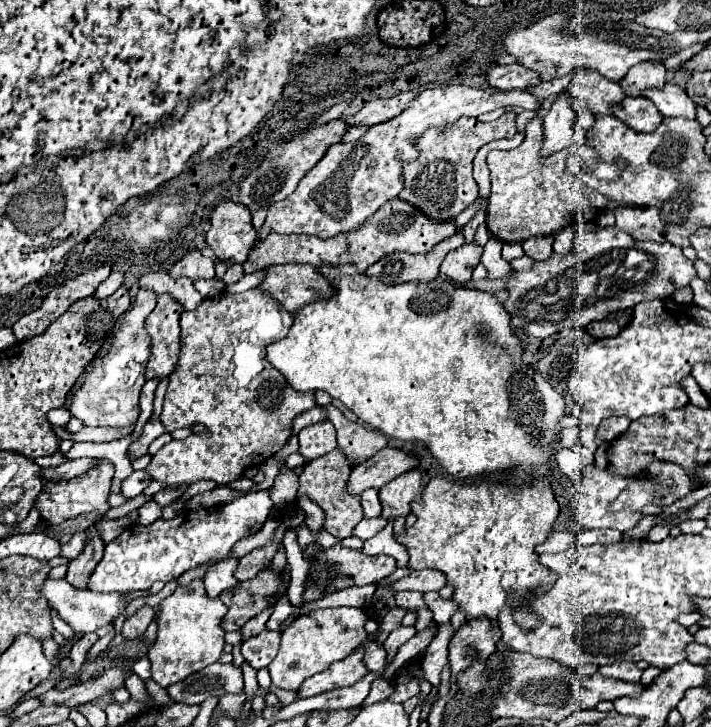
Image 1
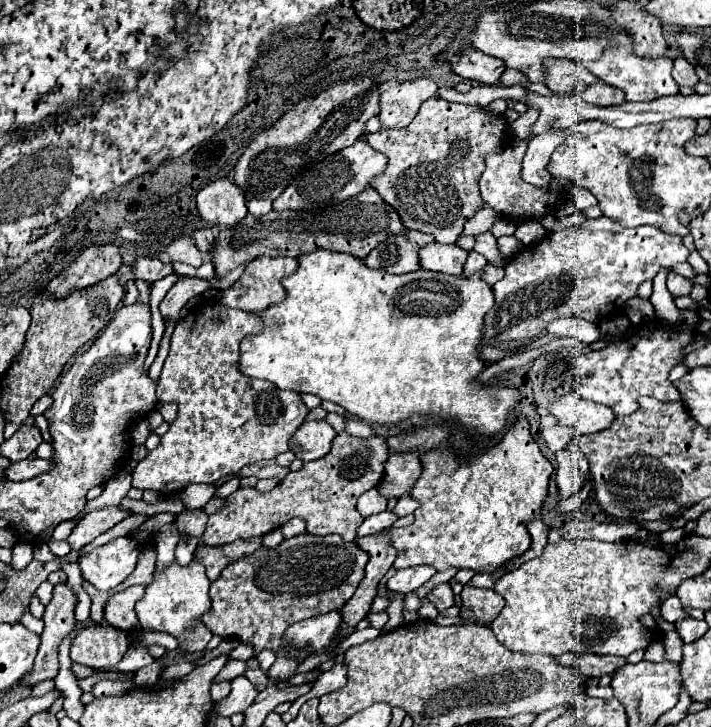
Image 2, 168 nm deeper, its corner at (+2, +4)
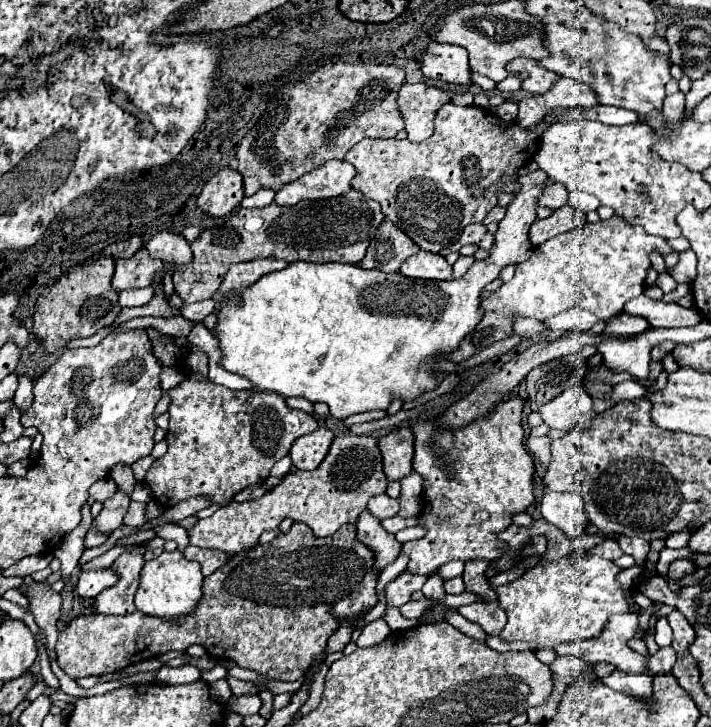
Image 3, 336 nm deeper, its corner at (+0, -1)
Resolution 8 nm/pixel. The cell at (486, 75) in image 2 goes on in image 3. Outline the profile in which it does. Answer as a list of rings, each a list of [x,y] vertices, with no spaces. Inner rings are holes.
[[[428,43],[420,59],[420,71],[428,79],[440,79],[446,83],[470,83],[470,67],[466,63],[466,51],[454,45]]]

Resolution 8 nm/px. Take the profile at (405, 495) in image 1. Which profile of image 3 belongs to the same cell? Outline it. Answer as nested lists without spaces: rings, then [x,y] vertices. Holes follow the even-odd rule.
[[[400,427],[400,431],[392,431],[380,437],[378,447],[382,453],[384,473],[390,481],[400,481],[412,471],[414,435],[408,427]]]

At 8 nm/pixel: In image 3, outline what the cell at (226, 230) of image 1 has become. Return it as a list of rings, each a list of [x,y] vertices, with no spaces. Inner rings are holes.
[[[224,167],[202,187],[196,203],[204,213],[212,217],[224,217],[240,205],[242,197],[242,175],[230,167]]]

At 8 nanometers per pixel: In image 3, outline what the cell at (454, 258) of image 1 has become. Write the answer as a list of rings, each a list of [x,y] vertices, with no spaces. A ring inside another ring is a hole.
[[[418,251],[410,259],[406,259],[400,267],[400,273],[412,279],[436,279],[436,281],[448,281],[452,279],[452,265],[446,263],[446,259],[438,253],[426,253]]]

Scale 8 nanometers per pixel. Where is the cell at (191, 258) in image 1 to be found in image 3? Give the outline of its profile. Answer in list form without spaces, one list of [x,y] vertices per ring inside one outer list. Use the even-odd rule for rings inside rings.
[[[162,231],[158,235],[154,235],[148,243],[146,249],[150,253],[150,257],[166,261],[166,263],[190,263],[192,259],[192,249],[190,243],[178,235],[178,233],[170,233],[170,231]]]

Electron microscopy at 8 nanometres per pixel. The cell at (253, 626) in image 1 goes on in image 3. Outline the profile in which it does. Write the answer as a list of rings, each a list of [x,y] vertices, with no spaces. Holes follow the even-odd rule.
[[[180,665],[180,667],[162,667],[154,673],[154,679],[164,685],[182,685],[194,683],[200,679],[200,669],[194,665]]]

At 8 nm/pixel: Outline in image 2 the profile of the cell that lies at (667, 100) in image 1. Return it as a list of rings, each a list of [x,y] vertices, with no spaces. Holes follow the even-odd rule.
[[[606,50],[604,58],[596,62],[586,62],[586,64],[580,62],[580,66],[588,68],[606,84],[620,88],[626,94],[628,102],[644,102],[644,100],[654,100],[660,96],[678,94],[678,82],[672,78],[672,60],[666,56],[656,60],[644,60],[628,50]]]

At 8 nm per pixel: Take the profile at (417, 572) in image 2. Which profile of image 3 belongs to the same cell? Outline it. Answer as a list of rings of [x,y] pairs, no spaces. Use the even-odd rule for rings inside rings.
[[[404,571],[394,579],[390,585],[386,585],[386,603],[388,607],[402,607],[410,601],[414,591],[420,591],[424,585],[424,575],[414,575],[410,571]]]

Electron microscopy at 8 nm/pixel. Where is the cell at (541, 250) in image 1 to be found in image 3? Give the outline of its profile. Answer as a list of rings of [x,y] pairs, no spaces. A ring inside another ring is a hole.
[[[564,205],[555,210],[550,217],[532,223],[530,243],[540,245],[542,241],[548,241],[550,237],[580,229],[584,225],[586,225],[586,213],[572,205]]]

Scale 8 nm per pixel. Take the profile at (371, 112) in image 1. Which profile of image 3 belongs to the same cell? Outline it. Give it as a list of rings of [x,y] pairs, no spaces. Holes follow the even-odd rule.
[[[404,83],[398,107],[406,121],[410,141],[424,141],[434,131],[434,117],[442,105],[450,101],[450,93],[426,83]]]

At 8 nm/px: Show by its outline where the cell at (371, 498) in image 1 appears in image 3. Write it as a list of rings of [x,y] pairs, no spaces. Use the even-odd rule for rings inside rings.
[[[384,493],[384,495],[376,495],[368,501],[368,511],[378,519],[388,519],[388,517],[398,515],[400,505],[398,505],[398,499],[392,499]]]

